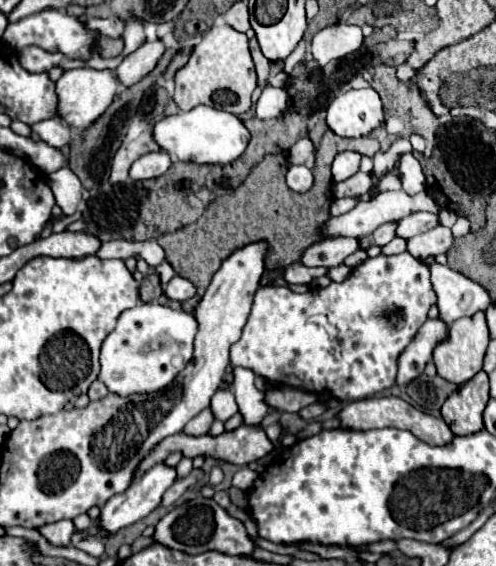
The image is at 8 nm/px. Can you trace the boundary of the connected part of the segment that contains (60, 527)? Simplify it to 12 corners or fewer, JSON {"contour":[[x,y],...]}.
{"contour":[[57,521],[39,529],[59,547],[67,547],[75,531],[73,521]]}

